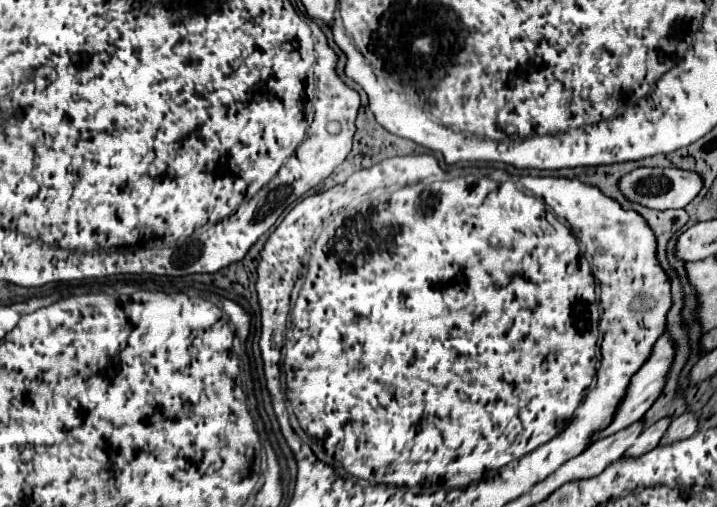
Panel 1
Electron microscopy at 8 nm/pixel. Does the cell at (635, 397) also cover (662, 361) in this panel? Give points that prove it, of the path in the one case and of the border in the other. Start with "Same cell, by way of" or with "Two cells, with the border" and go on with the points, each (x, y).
Same cell, by way of (635, 395)

